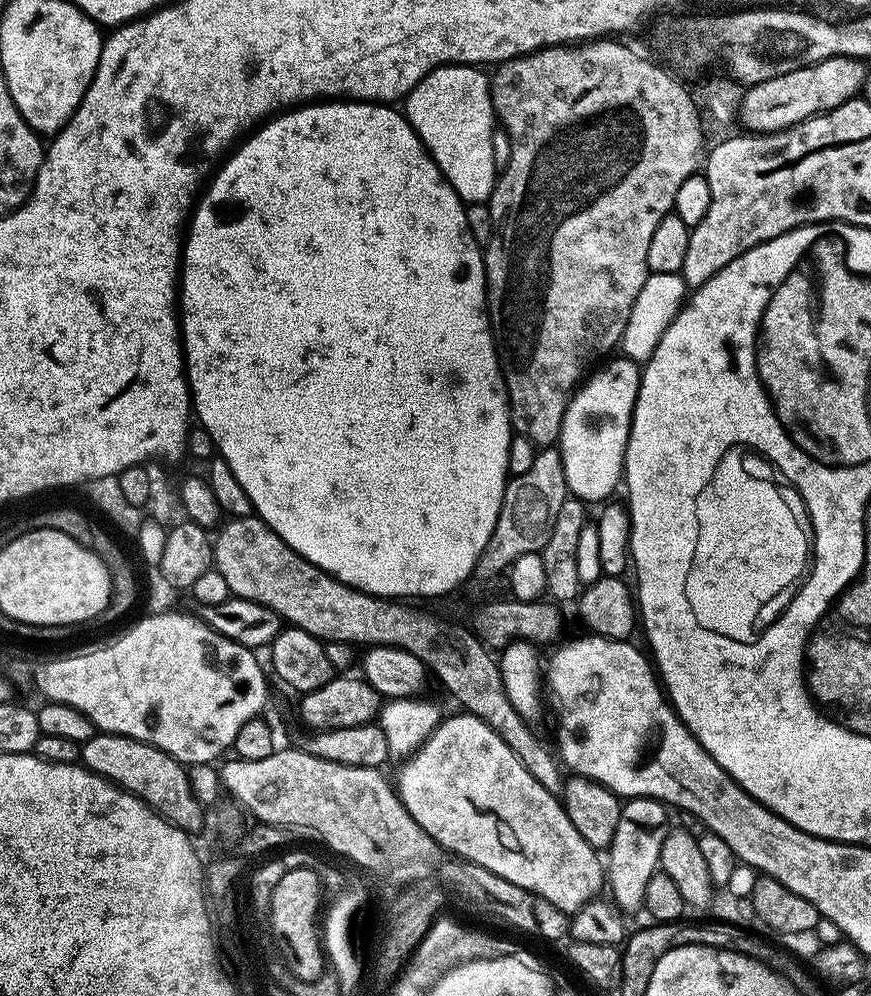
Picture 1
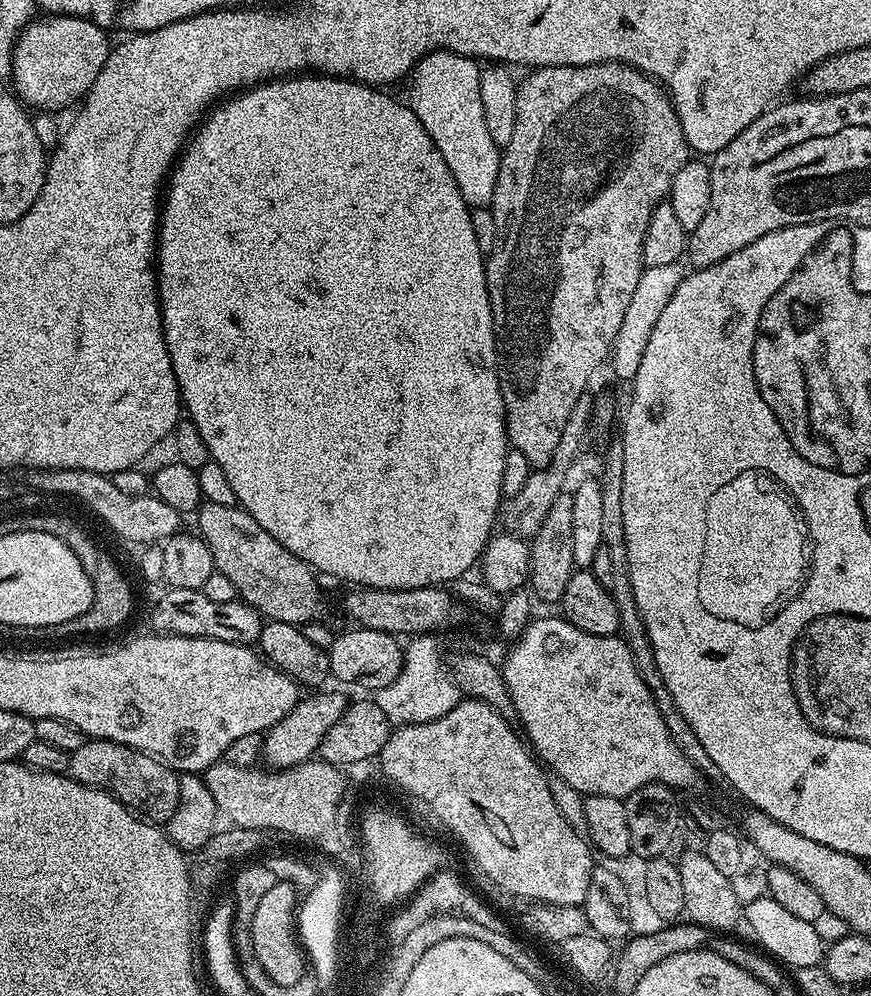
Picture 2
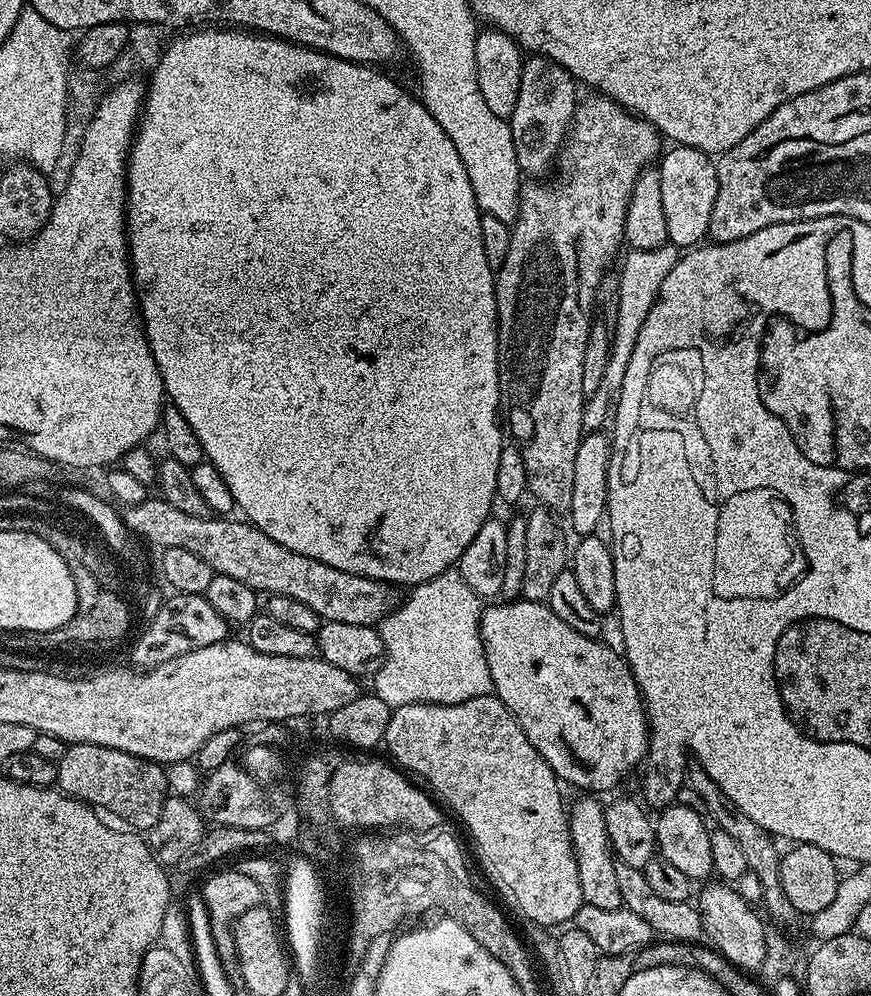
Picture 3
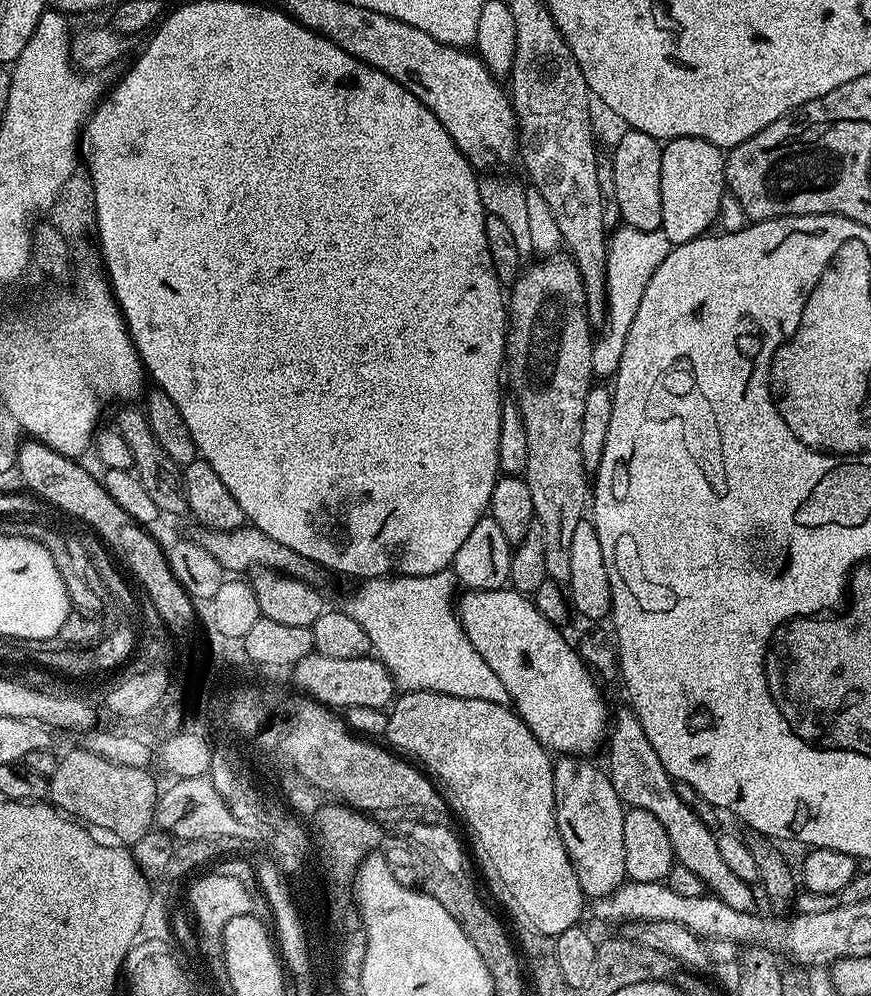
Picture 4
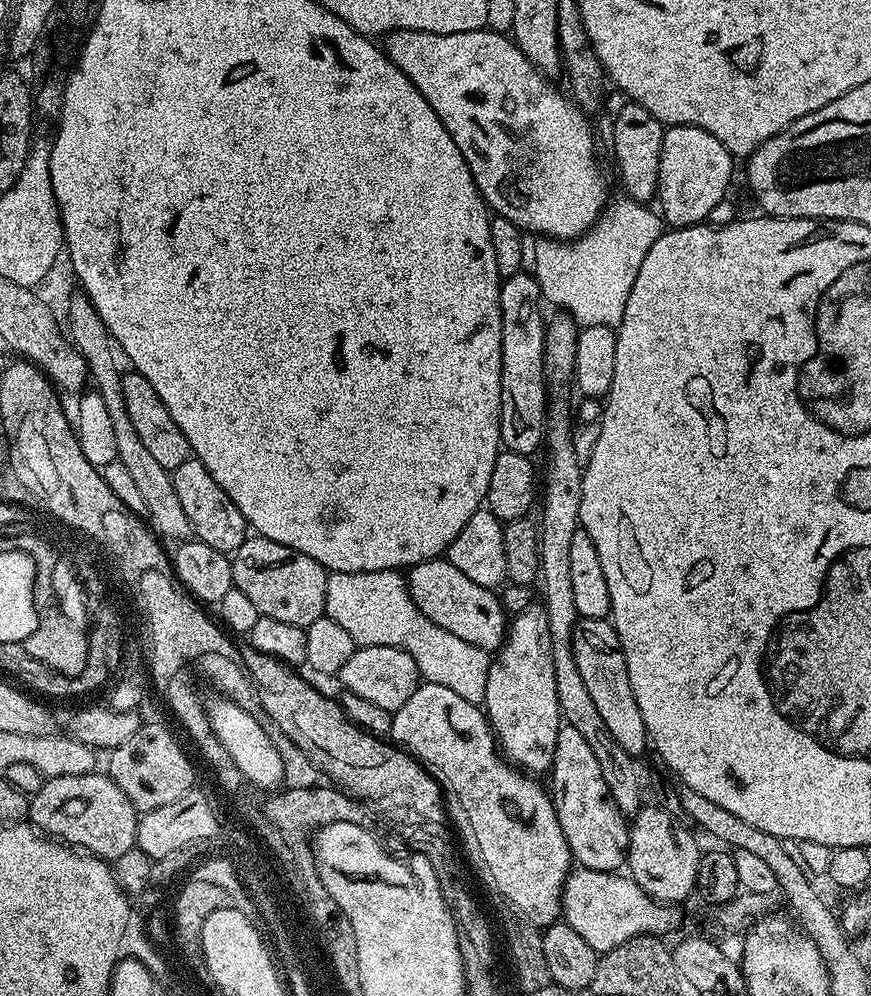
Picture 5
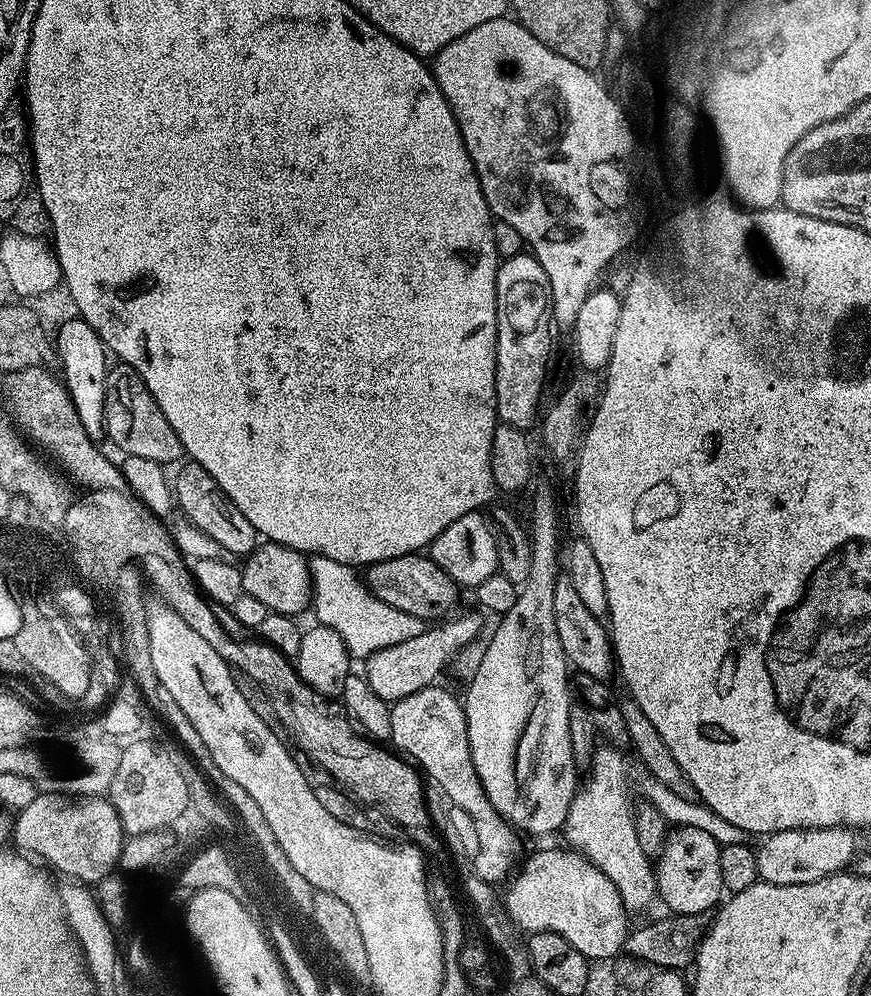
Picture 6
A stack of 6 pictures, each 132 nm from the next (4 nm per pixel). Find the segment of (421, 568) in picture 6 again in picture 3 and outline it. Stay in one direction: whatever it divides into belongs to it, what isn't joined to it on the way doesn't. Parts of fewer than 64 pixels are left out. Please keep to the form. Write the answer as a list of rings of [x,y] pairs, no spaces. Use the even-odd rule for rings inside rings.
[[[523,598],[496,603],[500,604],[494,605],[493,608],[485,607],[480,614],[480,637],[484,643],[486,666],[490,666],[492,692],[510,710],[510,714],[514,714],[518,726],[522,726],[534,750],[538,750],[538,754],[542,754],[542,758],[552,767],[557,780],[565,785],[573,784],[576,788],[584,788],[580,790],[588,794],[601,794],[600,792],[608,792],[611,788],[618,787],[635,770],[636,763],[639,765],[650,751],[650,745],[648,745],[650,729],[646,709],[631,666],[617,649],[615,652],[614,649],[607,648],[602,642],[603,639],[578,634],[578,630],[570,630],[570,626],[566,626],[566,622],[562,622],[562,618],[558,618],[558,614],[554,614],[554,610],[550,610],[547,603],[530,602]]]

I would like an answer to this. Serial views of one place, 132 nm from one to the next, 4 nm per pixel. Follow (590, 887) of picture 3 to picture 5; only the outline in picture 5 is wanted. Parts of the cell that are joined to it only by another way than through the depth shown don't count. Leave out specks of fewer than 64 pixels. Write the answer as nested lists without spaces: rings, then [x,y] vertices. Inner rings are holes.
[[[564,724],[558,730],[558,742],[554,746],[554,762],[550,769],[551,776],[552,805],[558,814],[562,834],[566,834],[566,842],[568,849],[572,851],[573,861],[581,868],[589,868],[599,872],[615,873],[617,870],[623,869],[628,854],[629,821],[618,810],[614,798],[610,798],[610,790],[602,778],[602,770],[598,767],[597,760],[594,759],[594,753],[591,752],[586,738],[582,738],[582,733],[579,730],[574,730],[574,726]]]

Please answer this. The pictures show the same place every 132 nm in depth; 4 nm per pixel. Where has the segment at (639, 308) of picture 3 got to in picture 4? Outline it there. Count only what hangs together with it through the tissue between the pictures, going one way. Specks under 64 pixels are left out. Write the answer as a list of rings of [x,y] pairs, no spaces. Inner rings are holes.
[[[620,226],[611,233],[608,249],[608,294],[610,303],[608,314],[604,317],[598,339],[592,345],[593,377],[615,377],[618,362],[622,362],[622,346],[626,346],[626,334],[630,334],[630,325],[638,315],[638,306],[642,302],[642,294],[646,294],[646,286],[650,278],[654,278],[654,270],[670,254],[674,245],[668,241],[664,232],[636,230]]]

